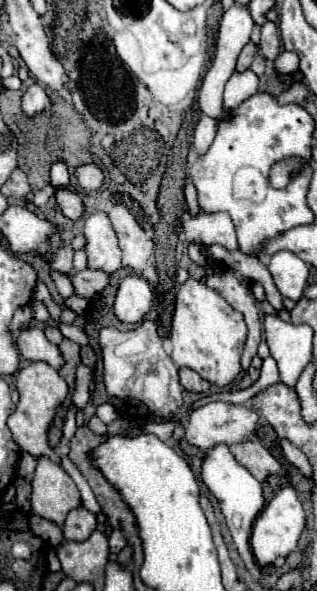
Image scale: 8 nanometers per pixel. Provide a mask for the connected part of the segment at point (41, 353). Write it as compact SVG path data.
M24 327L16 339L18 351L28 361L44 361L52 367L60 367L64 363L62 353L56 345L46 341L44 331L40 327Z

